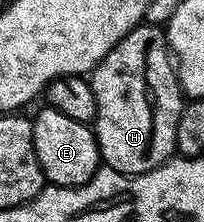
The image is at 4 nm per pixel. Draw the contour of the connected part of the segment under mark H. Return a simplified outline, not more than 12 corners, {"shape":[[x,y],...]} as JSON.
{"shape":[[162,26],[90,72],[106,166],[176,154],[185,96]]}

